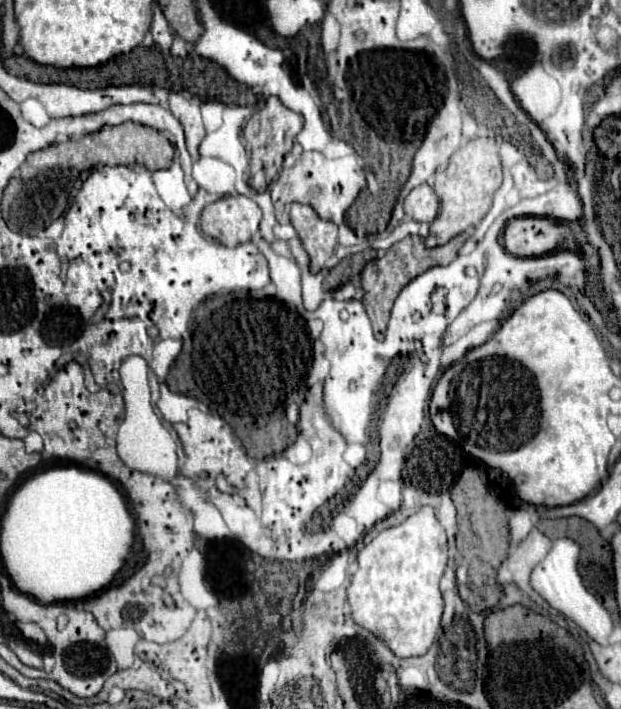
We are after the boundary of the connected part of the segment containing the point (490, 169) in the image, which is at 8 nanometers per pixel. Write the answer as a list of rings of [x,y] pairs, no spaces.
[[[476,138],[460,148],[452,158],[450,166],[436,176],[434,190],[440,198],[440,212],[430,224],[430,236],[426,246],[442,246],[450,238],[464,232],[468,226],[476,226],[492,204],[492,196],[502,182],[502,166],[498,154],[498,142],[494,138]]]

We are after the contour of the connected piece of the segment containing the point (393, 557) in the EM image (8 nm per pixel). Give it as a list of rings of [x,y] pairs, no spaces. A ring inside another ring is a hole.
[[[424,506],[398,526],[382,530],[358,552],[358,570],[348,586],[348,602],[356,624],[376,634],[398,658],[428,652],[440,630],[440,578],[448,562],[448,544],[434,510]]]

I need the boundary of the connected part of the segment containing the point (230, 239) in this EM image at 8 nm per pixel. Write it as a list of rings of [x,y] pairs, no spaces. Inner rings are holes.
[[[224,196],[202,210],[198,220],[202,234],[218,240],[224,246],[248,242],[260,224],[260,206],[246,196]]]

